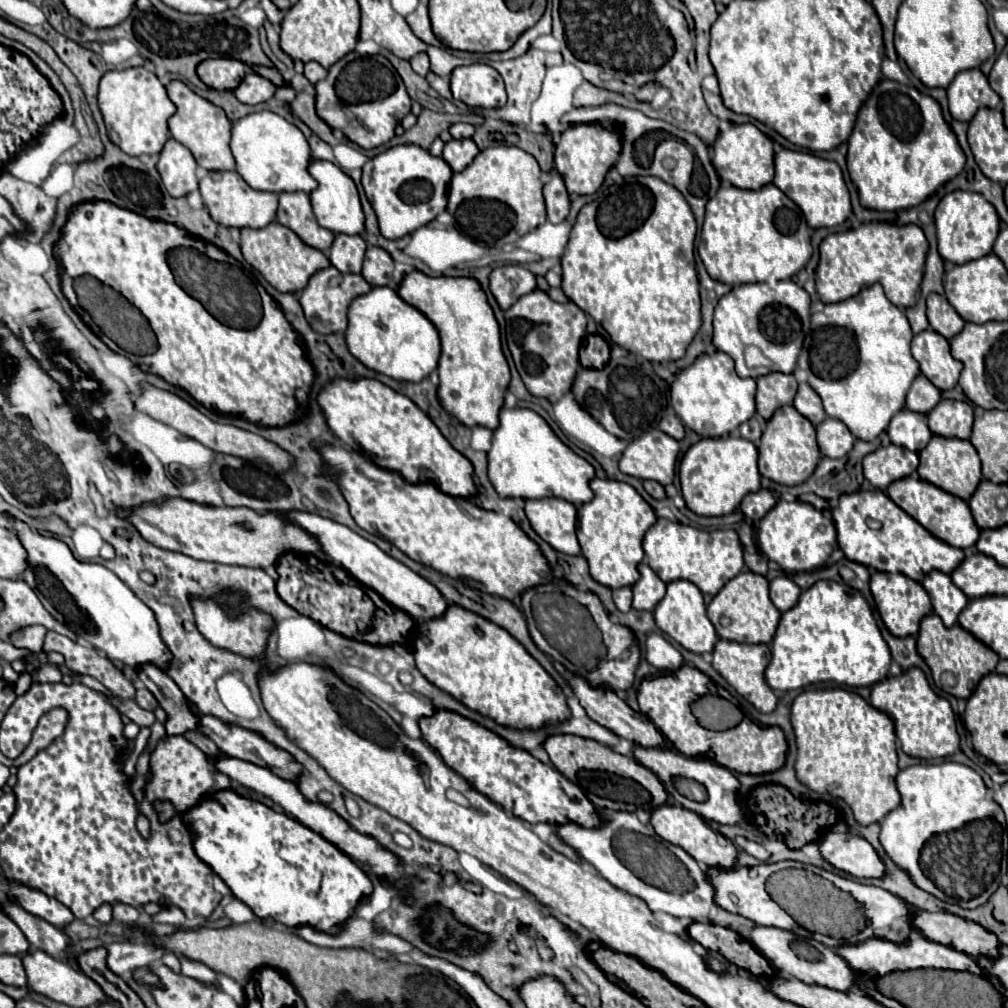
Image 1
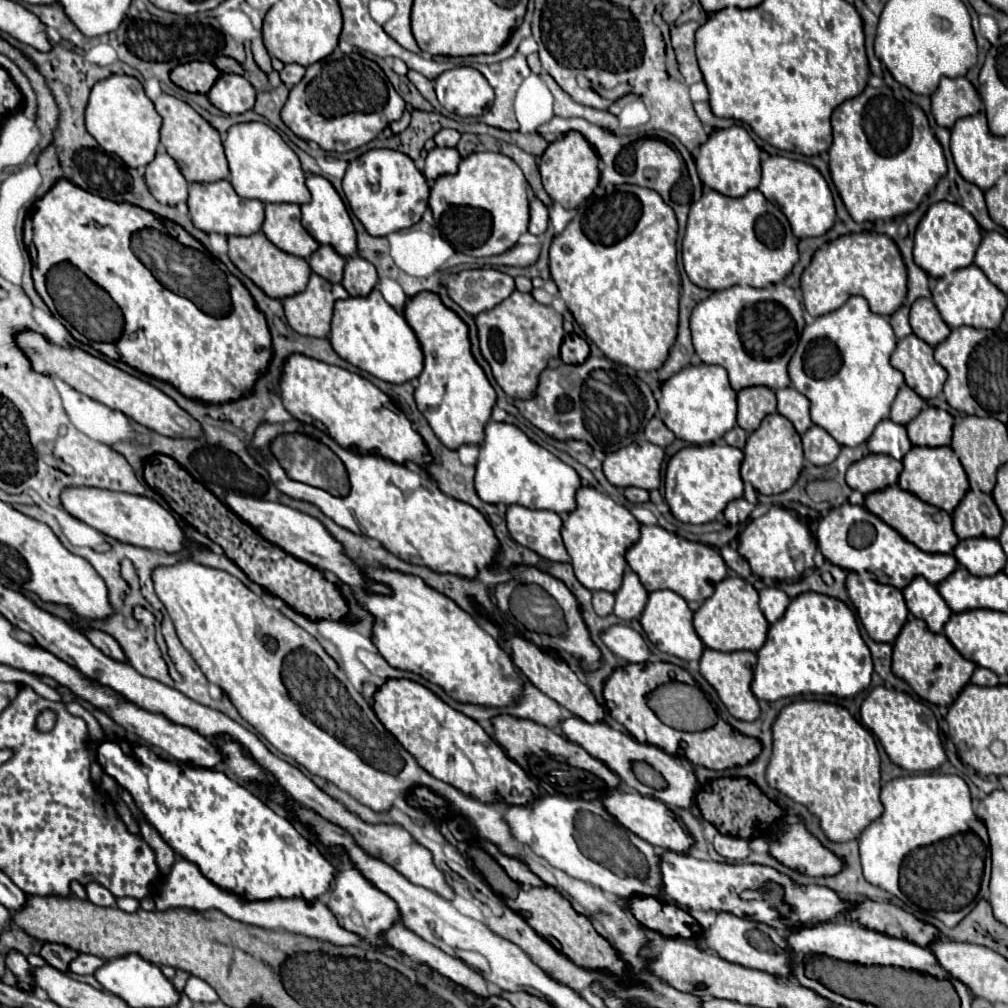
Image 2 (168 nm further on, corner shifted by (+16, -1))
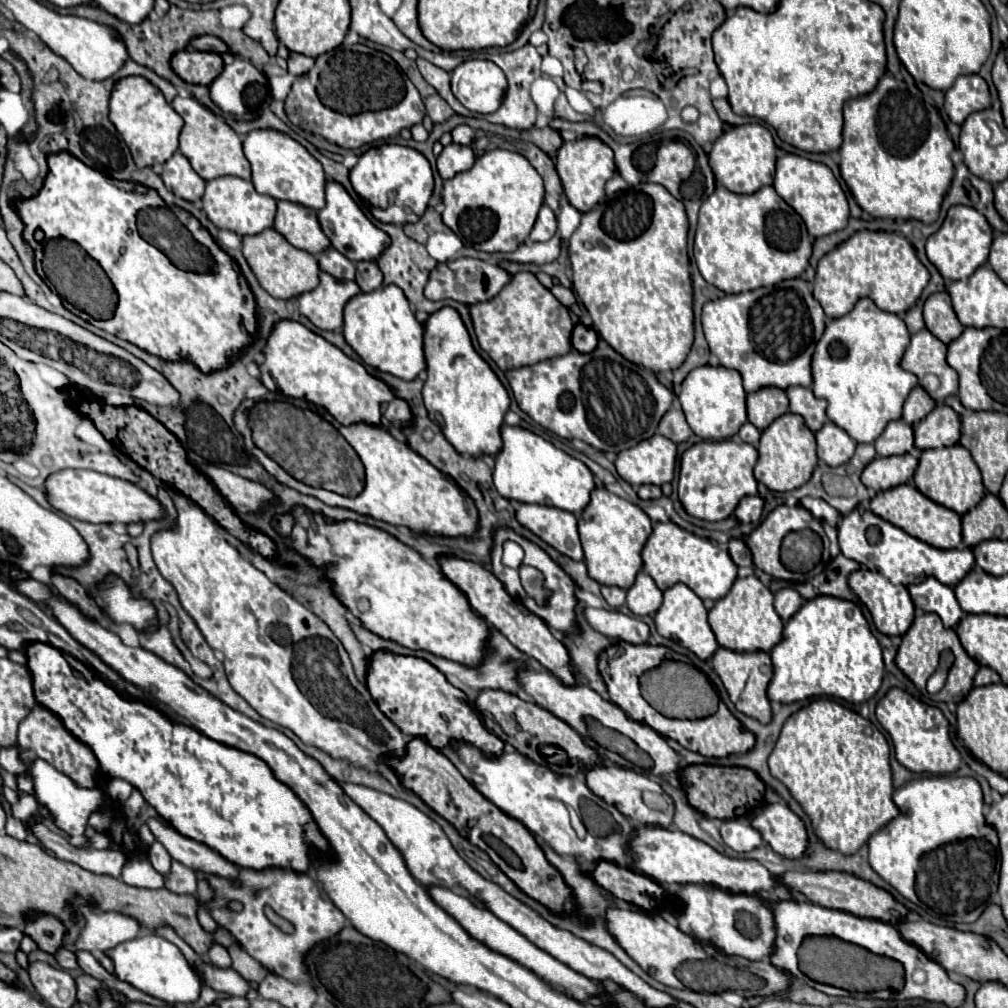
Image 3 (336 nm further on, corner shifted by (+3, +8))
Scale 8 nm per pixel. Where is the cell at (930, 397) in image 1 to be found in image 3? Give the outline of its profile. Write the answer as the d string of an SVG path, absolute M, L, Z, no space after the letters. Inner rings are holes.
M915 386L911 390L911 394L907 396L905 400L905 406L903 406L903 420L907 424L915 424L919 420L923 420L931 410L933 410L935 402L933 398L925 392L925 388L921 386Z

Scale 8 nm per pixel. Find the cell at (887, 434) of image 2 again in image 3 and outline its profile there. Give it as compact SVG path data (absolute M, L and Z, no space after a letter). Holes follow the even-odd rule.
M893 420L887 424L883 434L875 440L875 450L879 456L907 454L913 452L913 428L905 420Z

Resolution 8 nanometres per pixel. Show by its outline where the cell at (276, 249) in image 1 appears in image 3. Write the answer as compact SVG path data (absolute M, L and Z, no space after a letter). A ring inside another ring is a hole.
M267 228L253 236L243 236L243 256L247 258L251 270L259 278L261 286L273 298L293 298L309 292L319 282L319 264L313 254L291 246L275 228Z

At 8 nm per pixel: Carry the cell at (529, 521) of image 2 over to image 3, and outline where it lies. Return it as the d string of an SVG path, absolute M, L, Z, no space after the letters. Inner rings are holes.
M521 504L517 510L517 520L561 554L573 560L583 560L577 518L571 512L541 504Z

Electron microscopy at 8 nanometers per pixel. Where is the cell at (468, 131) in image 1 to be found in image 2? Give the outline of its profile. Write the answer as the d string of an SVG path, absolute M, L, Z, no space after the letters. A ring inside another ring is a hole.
M444 129L434 135L434 141L438 147L456 147L456 143L460 141L460 133L456 129Z

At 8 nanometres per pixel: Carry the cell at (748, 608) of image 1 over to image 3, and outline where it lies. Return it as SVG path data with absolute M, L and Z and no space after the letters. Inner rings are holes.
M757 576L737 578L733 582L727 596L717 600L709 610L709 626L715 632L719 646L735 652L769 652L783 638L783 622L773 608L773 594Z

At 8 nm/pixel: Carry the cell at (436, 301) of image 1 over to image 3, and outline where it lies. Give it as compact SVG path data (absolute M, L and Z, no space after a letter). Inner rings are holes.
M443 306L429 314L425 322L425 360L427 380L423 386L423 402L429 418L439 422L445 438L459 454L495 456L503 446L499 428L511 400L497 374L473 348L471 336L455 308Z

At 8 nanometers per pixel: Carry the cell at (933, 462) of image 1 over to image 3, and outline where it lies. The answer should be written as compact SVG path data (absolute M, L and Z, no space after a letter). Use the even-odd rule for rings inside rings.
M961 444L923 450L921 458L919 458L919 468L913 476L913 484L921 494L925 494L933 502L937 502L957 514L965 514L967 510L977 506L977 502L985 496L981 472L979 472L975 460L971 458L969 450L963 448Z

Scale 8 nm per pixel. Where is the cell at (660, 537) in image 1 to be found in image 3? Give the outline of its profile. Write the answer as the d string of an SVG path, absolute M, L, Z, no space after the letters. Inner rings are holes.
M657 522L653 526L653 532L645 542L641 556L643 556L643 570L655 580L655 584L661 590L667 590L673 584L681 582L689 586L703 600L723 598L729 592L733 580L737 578L737 564L731 560L727 550L715 546L707 538L699 538L679 528L673 522Z

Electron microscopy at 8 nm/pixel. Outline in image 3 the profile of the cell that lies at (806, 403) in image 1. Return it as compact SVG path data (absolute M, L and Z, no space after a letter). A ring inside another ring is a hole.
M789 386L785 392L789 396L789 412L803 416L809 430L817 432L827 422L827 416L825 416L827 402L823 398L817 398L811 388Z

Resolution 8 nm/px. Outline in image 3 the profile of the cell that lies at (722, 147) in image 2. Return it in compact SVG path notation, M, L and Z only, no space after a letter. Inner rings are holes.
M751 122L751 124L743 124L743 126L731 126L713 144L713 150L709 152L709 166L715 174L715 178L731 192L753 194L761 186L773 184L775 150L777 150L777 146L773 142L773 136L763 124Z

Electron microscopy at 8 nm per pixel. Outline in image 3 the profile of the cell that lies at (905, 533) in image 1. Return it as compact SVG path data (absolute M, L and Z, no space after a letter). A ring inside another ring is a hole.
M859 508L851 510L849 514L841 516L837 530L839 530L839 548L841 548L843 556L859 562L861 566L865 566L869 570L881 572L893 584L909 586L909 584L921 582L923 576L935 576L939 582L943 582L947 586L955 586L975 564L975 556L973 556L971 548L953 548L953 550L933 548L927 542L921 542L921 540L909 536L905 530L893 526L891 522L879 518L871 510L859 510ZM869 526L877 526L883 540L879 540L877 544L869 544L867 536L865 536Z

